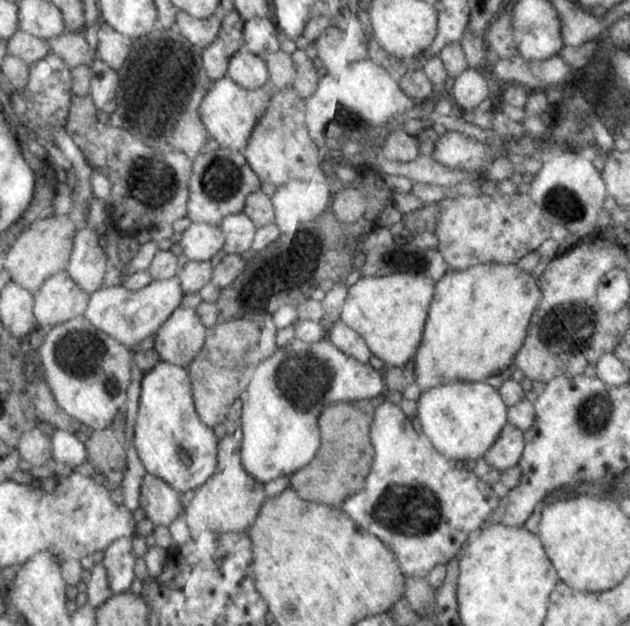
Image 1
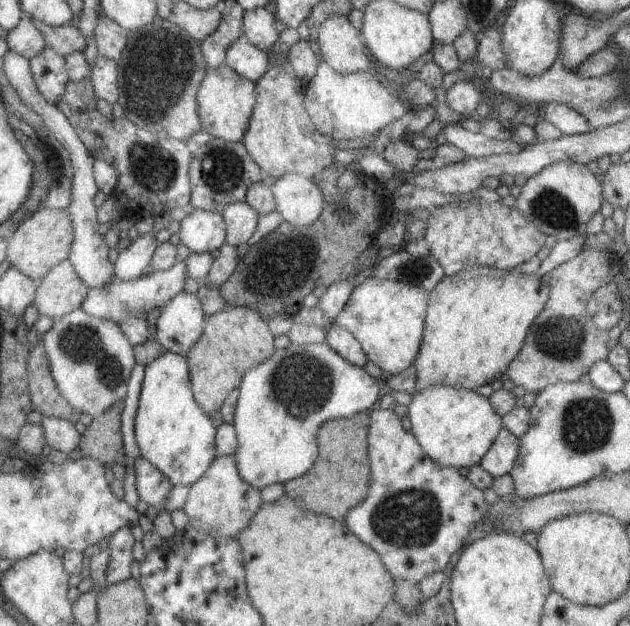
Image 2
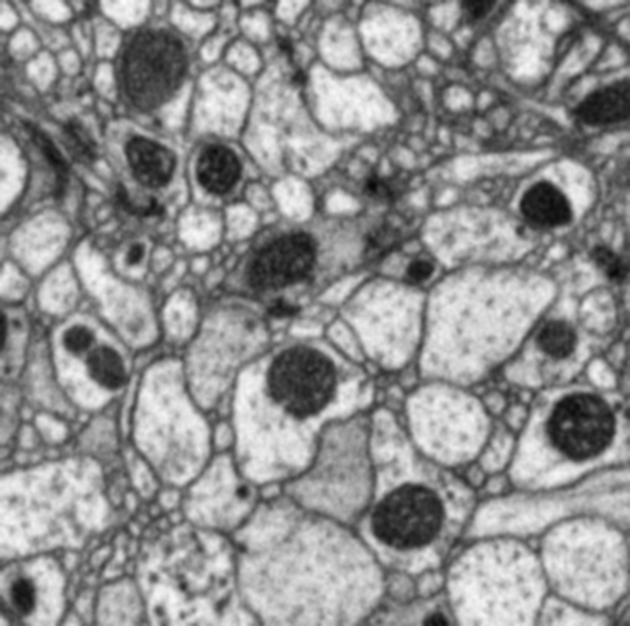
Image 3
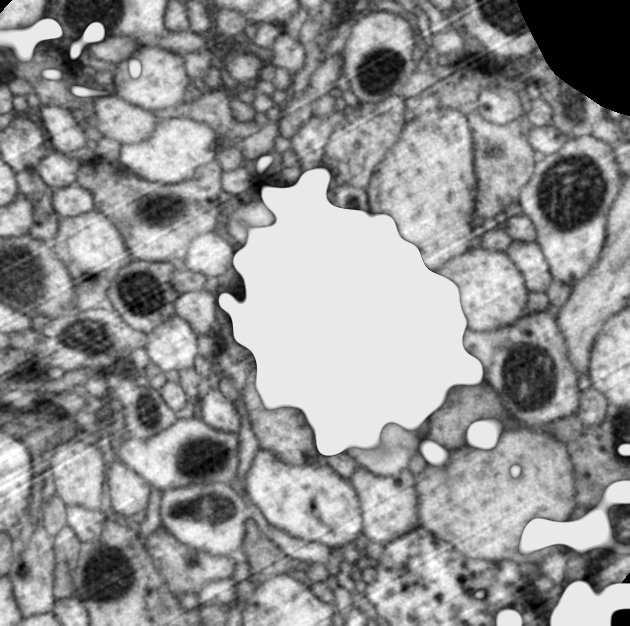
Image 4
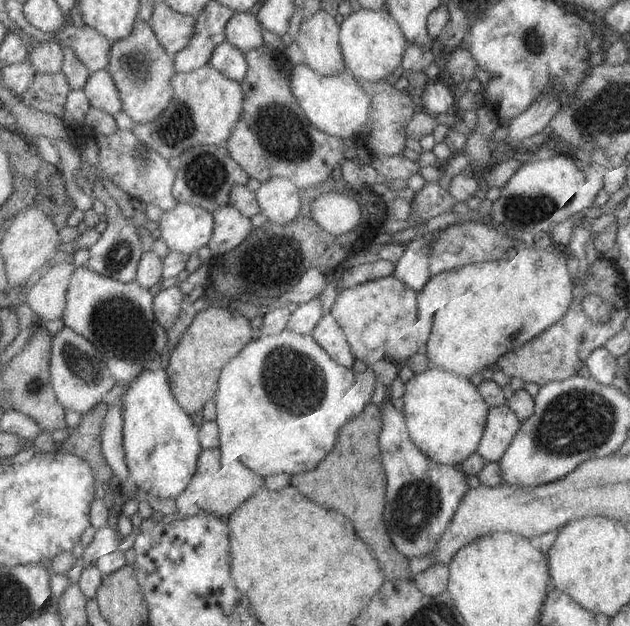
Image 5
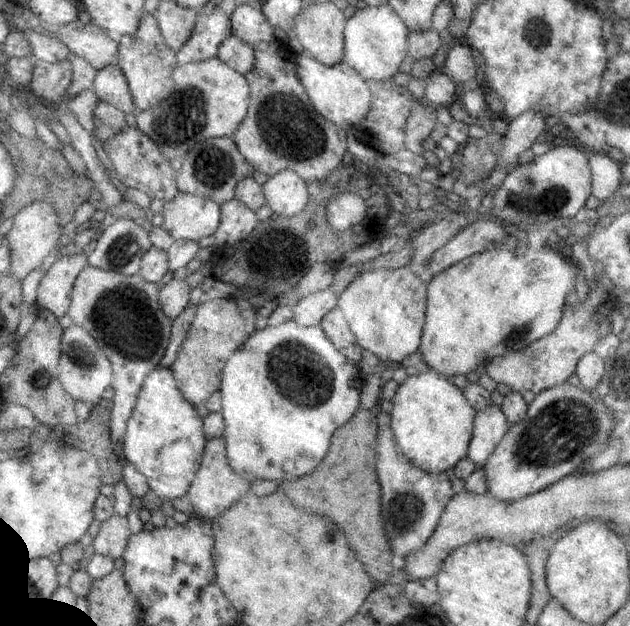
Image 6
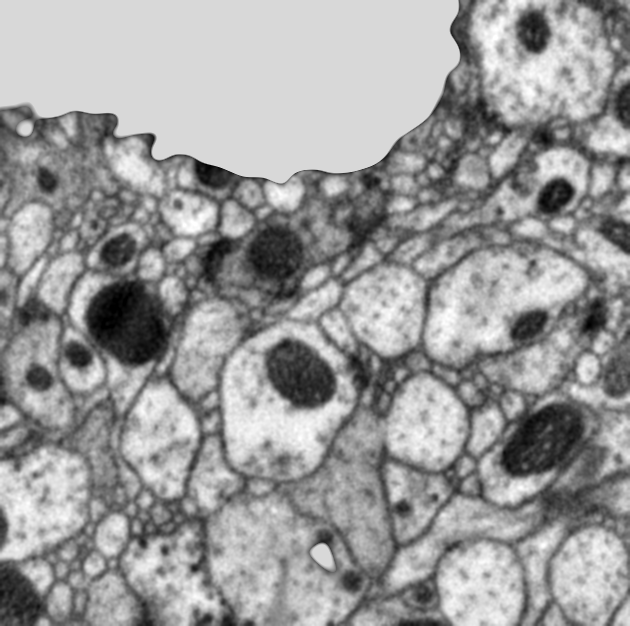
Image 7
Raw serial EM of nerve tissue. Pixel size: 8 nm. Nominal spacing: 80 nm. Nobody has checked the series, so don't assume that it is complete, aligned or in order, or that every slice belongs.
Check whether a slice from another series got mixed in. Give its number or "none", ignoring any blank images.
none

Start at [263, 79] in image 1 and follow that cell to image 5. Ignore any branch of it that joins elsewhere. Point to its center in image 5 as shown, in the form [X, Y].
[227, 58]

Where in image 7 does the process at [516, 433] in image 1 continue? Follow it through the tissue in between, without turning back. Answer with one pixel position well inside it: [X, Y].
[487, 424]

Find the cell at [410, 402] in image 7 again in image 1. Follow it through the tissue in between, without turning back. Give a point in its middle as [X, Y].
[461, 421]

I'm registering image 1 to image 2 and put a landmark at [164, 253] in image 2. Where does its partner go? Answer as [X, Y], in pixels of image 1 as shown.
[162, 262]

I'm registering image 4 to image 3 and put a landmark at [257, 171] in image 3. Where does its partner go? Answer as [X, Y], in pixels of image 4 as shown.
[170, 263]

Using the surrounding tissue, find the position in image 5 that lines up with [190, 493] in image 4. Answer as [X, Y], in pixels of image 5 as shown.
[89, 343]

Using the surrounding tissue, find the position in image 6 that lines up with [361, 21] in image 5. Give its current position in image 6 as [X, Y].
[369, 15]

